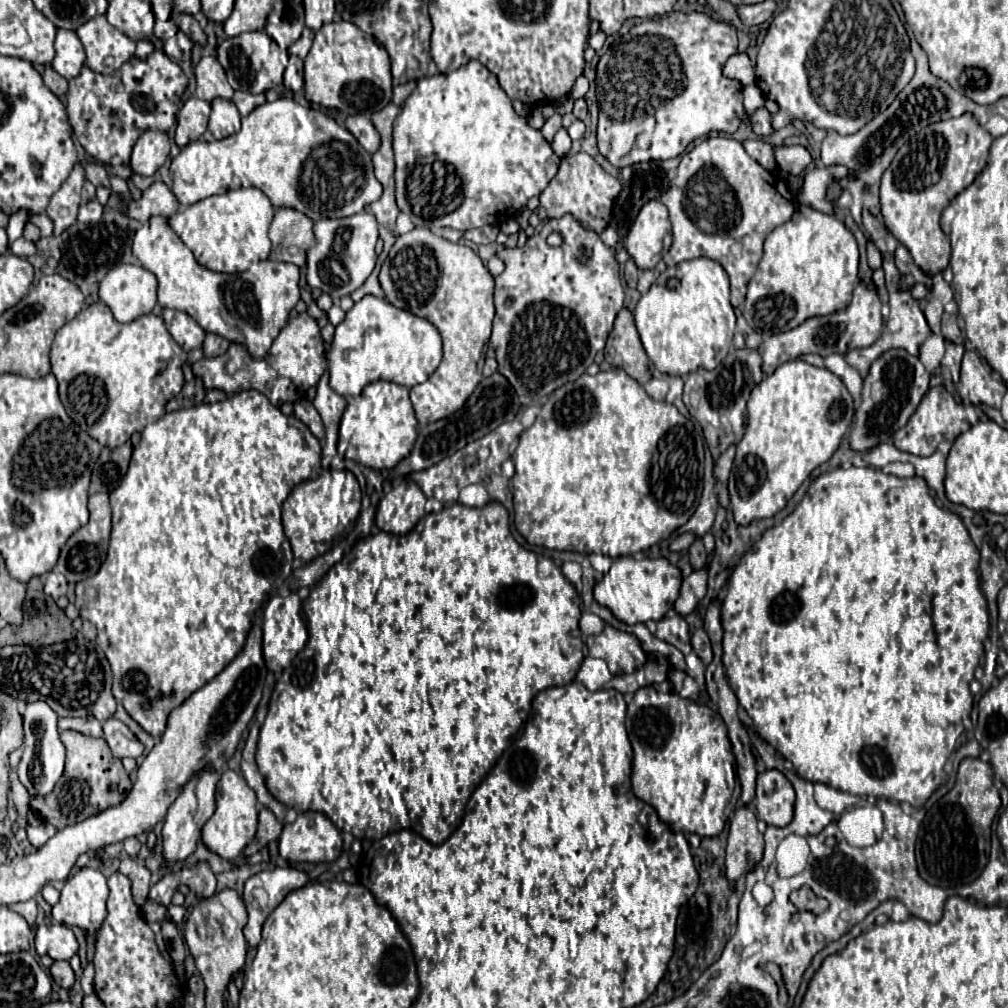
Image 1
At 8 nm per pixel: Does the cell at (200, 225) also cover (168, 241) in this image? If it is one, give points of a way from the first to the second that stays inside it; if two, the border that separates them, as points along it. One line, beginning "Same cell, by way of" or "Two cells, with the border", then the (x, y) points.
Two cells, with the border (168, 216), (168, 224), (171, 226), (171, 229), (191, 249), (195, 259), (203, 267), (207, 267), (211, 271), (218, 271), (219, 273), (228, 273)

